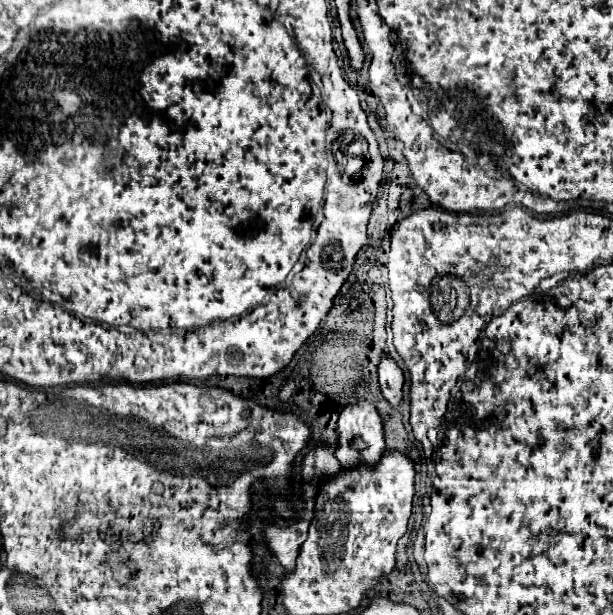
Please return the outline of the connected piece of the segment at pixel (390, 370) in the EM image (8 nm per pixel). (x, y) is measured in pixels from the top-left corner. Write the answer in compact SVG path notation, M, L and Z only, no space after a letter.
M384 352L382 360L378 364L378 380L380 380L380 390L382 394L388 398L388 402L396 408L400 404L402 398L402 384L404 384L404 376L400 366L396 364L396 360Z

